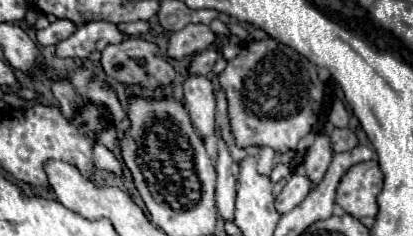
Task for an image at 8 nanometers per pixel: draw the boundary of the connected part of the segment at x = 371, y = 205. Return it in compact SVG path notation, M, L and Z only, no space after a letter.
M363 161L353 165L337 185L335 201L353 217L377 215L377 193L383 185L383 173L377 161Z

